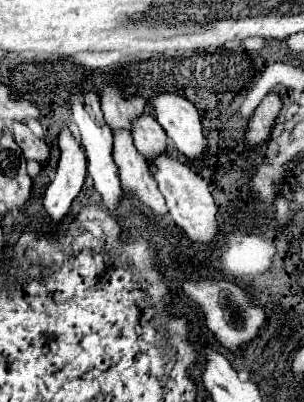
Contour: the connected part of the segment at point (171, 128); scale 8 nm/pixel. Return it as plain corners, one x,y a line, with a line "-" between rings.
159,94
151,100
155,118
163,126
171,144
193,164
201,164
207,156
207,140
195,106
175,94

